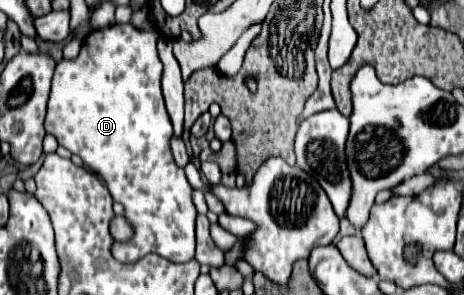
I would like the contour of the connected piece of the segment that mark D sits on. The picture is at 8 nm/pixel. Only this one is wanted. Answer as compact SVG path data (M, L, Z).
M117 23L91 31L83 39L75 59L61 59L57 63L45 119L47 133L55 135L57 143L67 147L73 155L79 155L85 167L105 181L113 199L125 205L125 217L135 227L135 237L127 243L115 243L113 247L113 255L125 263L149 253L157 253L169 261L191 261L195 257L197 209L193 203L193 187L183 169L175 165L169 147L173 127L161 95L163 65L157 55L157 39L157 31L141 31L133 25Z

